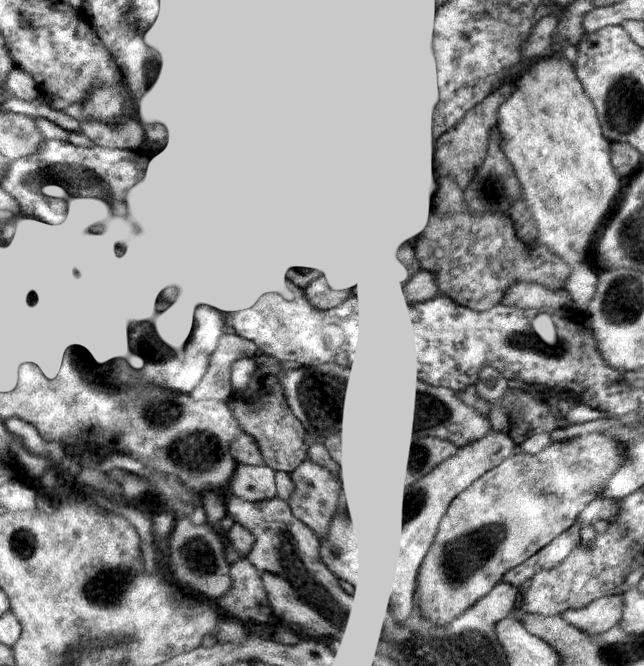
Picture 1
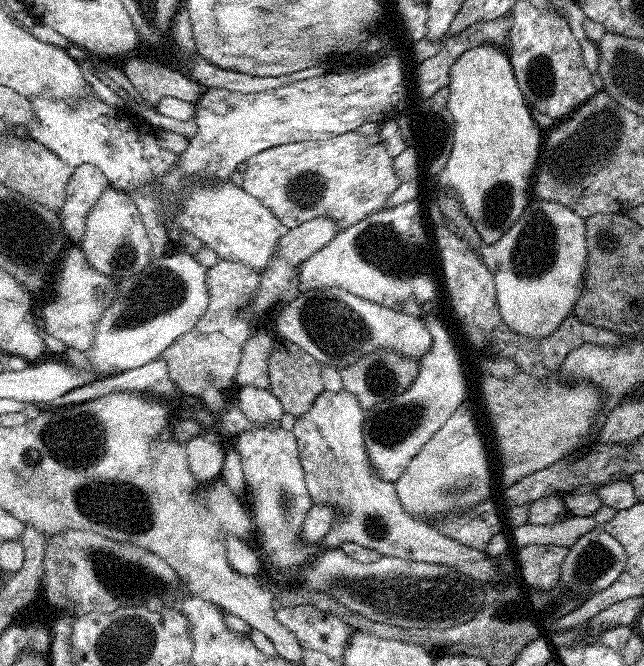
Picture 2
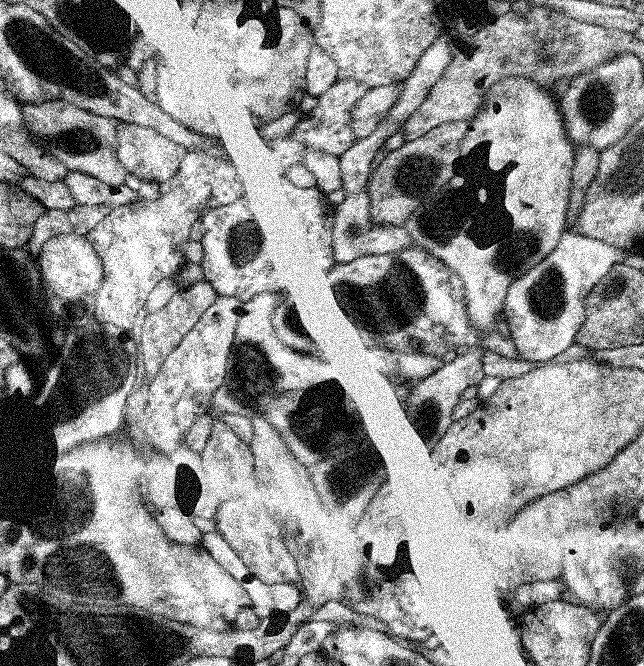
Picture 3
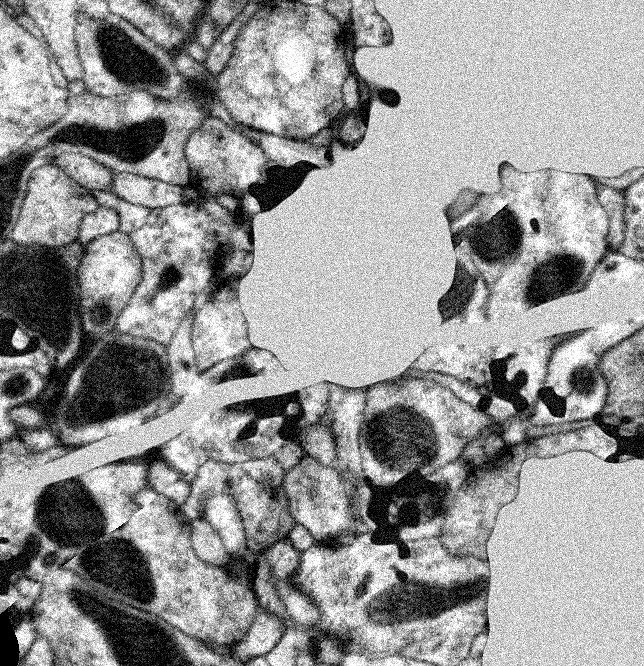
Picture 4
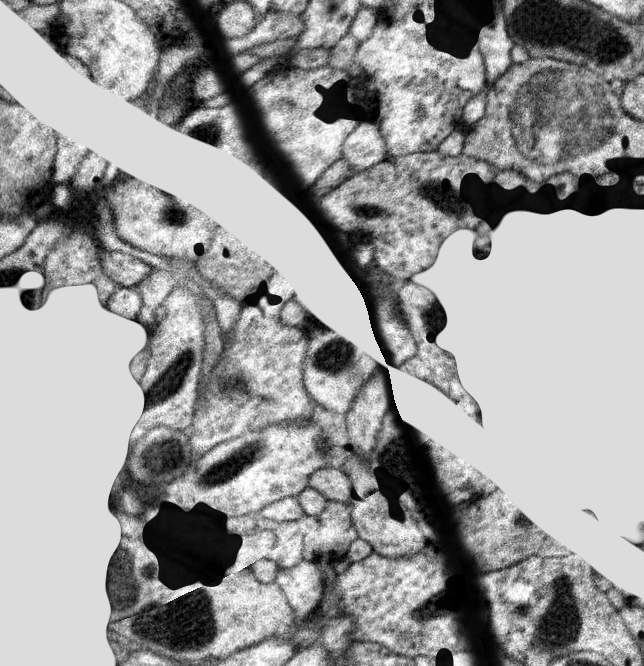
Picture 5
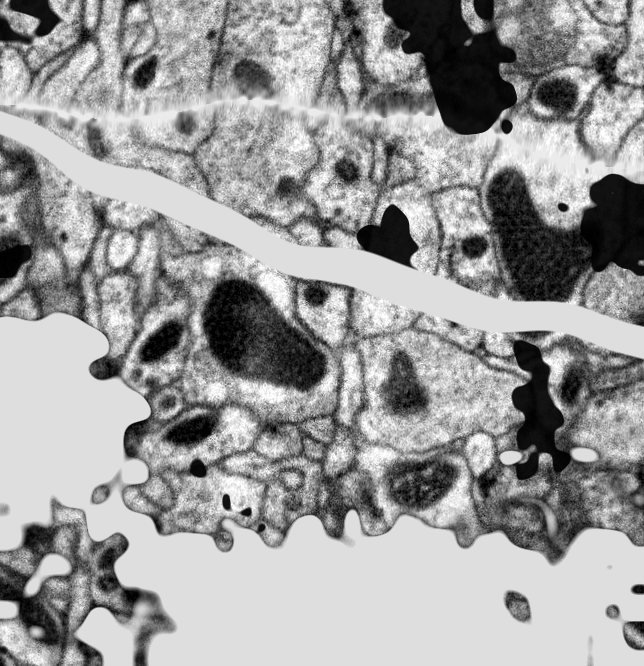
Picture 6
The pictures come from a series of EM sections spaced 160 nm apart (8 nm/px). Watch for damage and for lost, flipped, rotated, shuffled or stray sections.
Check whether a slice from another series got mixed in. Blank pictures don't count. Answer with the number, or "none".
none

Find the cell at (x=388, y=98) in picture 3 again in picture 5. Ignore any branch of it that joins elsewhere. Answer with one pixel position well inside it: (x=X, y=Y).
(x=258, y=388)

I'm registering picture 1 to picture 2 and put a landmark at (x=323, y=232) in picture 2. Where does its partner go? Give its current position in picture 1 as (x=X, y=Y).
(x=315, y=298)

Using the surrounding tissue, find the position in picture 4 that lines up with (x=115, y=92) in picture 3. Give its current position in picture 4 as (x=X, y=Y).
(x=184, y=87)

